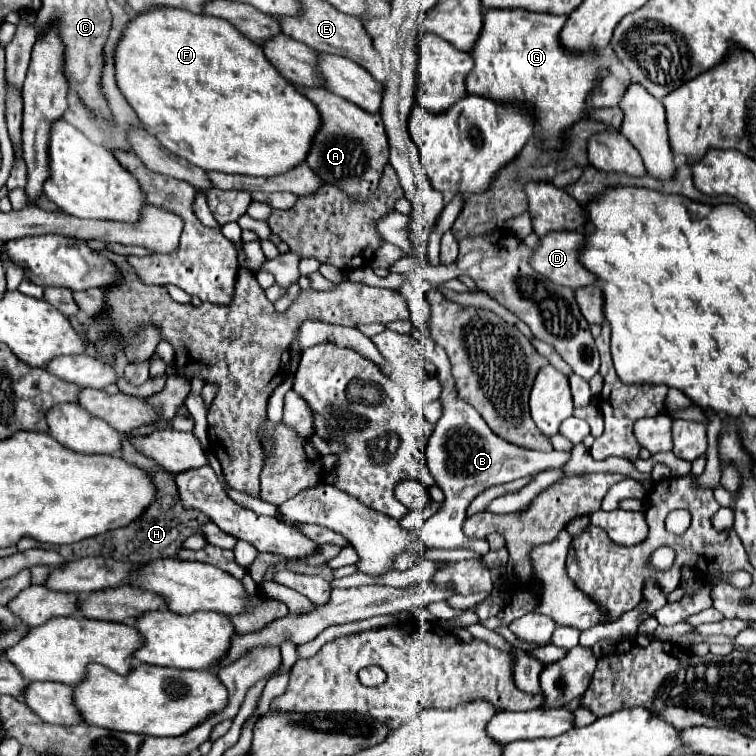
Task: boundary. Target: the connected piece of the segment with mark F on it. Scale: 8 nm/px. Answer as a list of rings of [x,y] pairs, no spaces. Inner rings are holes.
[[[166,5],[150,7],[148,11],[138,13],[136,17],[132,17],[126,23],[126,27],[124,27],[124,31],[116,43],[116,49],[114,49],[114,69],[116,69],[118,89],[122,91],[122,95],[130,103],[130,107],[136,111],[140,123],[146,125],[146,129],[156,135],[156,139],[160,141],[160,145],[164,149],[168,149],[170,153],[190,161],[192,165],[198,165],[204,171],[242,173],[242,175],[252,175],[252,177],[272,177],[276,173],[284,173],[284,171],[296,167],[298,163],[302,163],[306,159],[312,137],[320,127],[318,109],[312,105],[312,101],[308,101],[300,91],[294,89],[292,83],[288,83],[280,73],[276,73],[274,65],[264,57],[262,47],[258,43],[246,39],[226,19],[220,19],[220,17],[210,17],[204,13],[196,15],[196,13],[190,13],[186,9],[176,9],[176,7],[166,7]]]

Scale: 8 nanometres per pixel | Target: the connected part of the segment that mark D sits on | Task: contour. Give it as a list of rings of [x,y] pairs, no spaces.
[[[550,231],[540,239],[530,259],[532,269],[552,283],[570,289],[594,283],[596,277],[578,263],[578,245],[582,245],[582,241],[584,235],[578,231]]]

